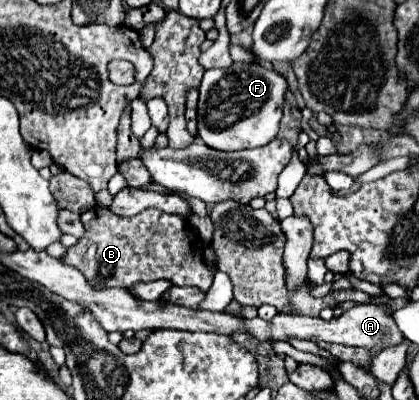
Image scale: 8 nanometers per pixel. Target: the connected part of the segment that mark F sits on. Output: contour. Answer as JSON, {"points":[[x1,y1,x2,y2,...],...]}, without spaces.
{"points":[[233,62,229,68,207,70,199,86,197,136,215,150,243,150,269,144,283,116,287,78,259,62]]}

